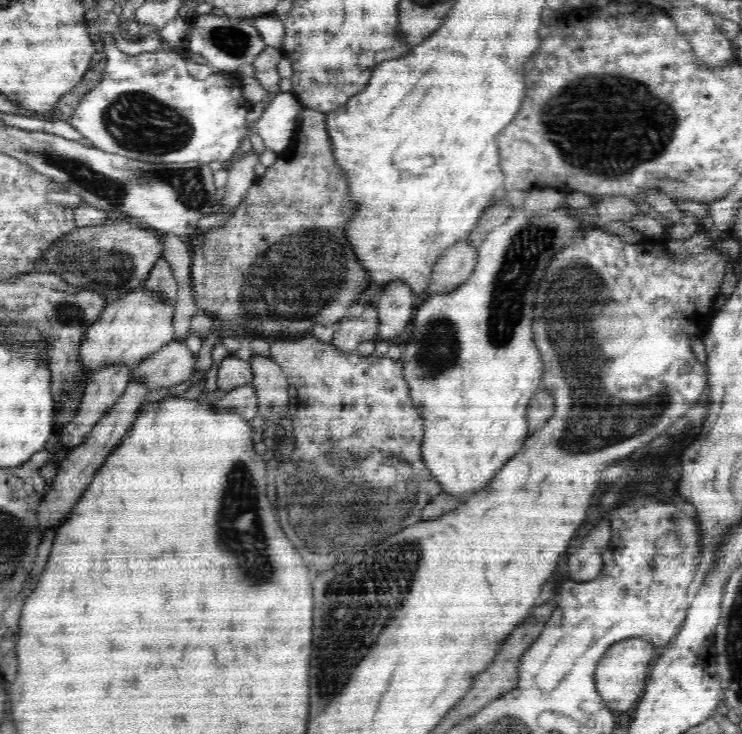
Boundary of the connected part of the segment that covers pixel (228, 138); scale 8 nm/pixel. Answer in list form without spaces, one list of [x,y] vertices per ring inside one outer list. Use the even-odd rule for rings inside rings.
[[[101,31],[100,39],[104,42],[108,64],[100,82],[77,104],[69,118],[70,126],[100,150],[140,162],[188,164],[218,160],[226,165],[234,158],[239,144],[246,138],[246,115],[253,107],[242,95],[238,73],[230,71],[227,77],[222,77],[214,72],[204,80],[196,80],[184,66],[184,58],[169,48],[128,56],[118,50],[112,33]]]

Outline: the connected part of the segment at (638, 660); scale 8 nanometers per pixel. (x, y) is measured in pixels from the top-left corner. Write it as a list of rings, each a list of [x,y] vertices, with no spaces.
[[[628,638],[610,646],[606,654],[598,661],[594,676],[595,687],[611,711],[627,713],[629,709],[632,709],[632,705],[640,700],[649,678],[648,666],[653,659],[656,659],[655,650],[655,646],[643,638]]]

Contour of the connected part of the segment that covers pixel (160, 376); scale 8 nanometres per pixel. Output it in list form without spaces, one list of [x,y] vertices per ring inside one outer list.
[[[174,340],[166,344],[166,346],[162,346],[158,352],[140,361],[134,368],[131,368],[131,378],[143,382],[150,391],[166,387],[170,388],[190,379],[192,374],[196,372],[194,370],[196,359],[197,356],[190,352],[184,341]]]

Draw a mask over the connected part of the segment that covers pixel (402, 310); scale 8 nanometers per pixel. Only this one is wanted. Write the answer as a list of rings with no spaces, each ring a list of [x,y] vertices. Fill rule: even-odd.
[[[392,282],[386,286],[386,292],[382,294],[380,302],[376,305],[379,325],[378,325],[378,340],[392,341],[396,336],[402,334],[406,330],[406,326],[412,321],[412,314],[414,314],[414,306],[418,302],[414,302],[412,290],[402,284],[402,282]]]

